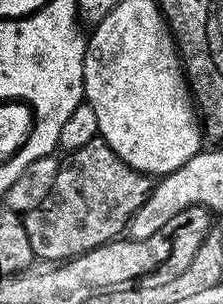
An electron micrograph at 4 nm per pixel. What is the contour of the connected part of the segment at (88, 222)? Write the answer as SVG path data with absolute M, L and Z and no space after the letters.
M98 137L66 158L62 160L49 197L40 207L23 215L36 260L48 259L55 264L76 259L86 251L120 238L153 190L152 176L121 161L111 146Z

